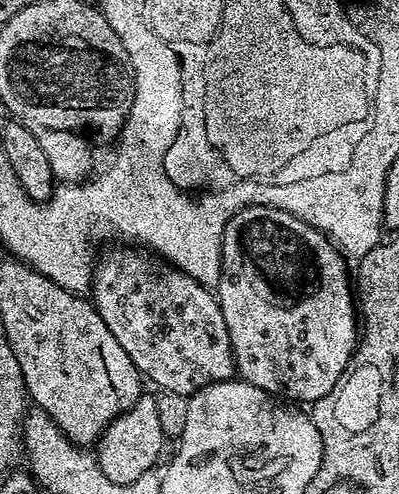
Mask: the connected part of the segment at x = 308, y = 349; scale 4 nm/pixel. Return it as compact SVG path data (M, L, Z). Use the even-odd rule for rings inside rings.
M246 207L231 218L229 257L224 258L219 273L217 298L242 382L251 383L268 395L300 399L304 405L313 404L335 390L351 364L357 342L357 299L346 261L344 252L323 231L288 211Z

